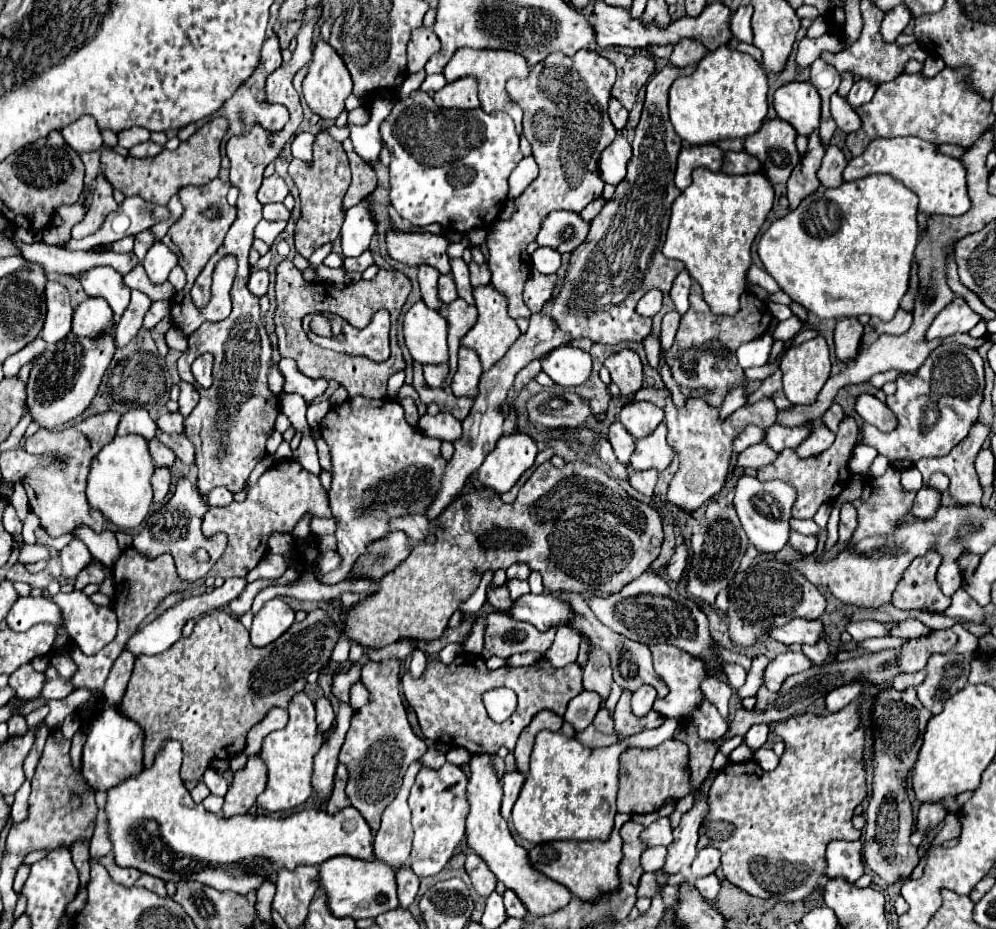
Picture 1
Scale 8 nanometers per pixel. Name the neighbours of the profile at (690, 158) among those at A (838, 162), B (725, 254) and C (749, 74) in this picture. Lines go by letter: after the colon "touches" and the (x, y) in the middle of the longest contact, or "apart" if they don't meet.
A: apart
B: touches (695, 169)
C: touches (701, 144)

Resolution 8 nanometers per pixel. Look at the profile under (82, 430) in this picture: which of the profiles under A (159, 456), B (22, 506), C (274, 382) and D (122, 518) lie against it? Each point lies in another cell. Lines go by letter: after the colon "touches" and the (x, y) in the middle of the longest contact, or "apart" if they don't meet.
A: apart
B: touches (25, 491)
C: apart
D: touches (87, 478)

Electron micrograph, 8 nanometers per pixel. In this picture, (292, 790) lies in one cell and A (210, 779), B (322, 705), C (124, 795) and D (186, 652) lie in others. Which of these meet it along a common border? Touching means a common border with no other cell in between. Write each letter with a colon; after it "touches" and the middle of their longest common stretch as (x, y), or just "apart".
A: apart
B: touches (315, 719)
C: touches (272, 814)
D: touches (293, 698)

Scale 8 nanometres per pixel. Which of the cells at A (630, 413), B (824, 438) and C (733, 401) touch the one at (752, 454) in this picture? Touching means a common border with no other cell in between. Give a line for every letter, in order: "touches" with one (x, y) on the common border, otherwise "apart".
A: apart
B: apart
C: apart

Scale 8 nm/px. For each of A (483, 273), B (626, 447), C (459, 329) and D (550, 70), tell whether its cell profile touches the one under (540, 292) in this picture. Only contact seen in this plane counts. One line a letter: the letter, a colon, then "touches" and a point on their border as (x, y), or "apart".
A: apart
B: apart
C: apart
D: touches (523, 292)

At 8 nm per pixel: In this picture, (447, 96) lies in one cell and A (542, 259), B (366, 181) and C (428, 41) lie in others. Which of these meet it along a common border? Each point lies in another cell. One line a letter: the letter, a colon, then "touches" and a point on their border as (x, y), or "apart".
A: apart
B: apart
C: apart

